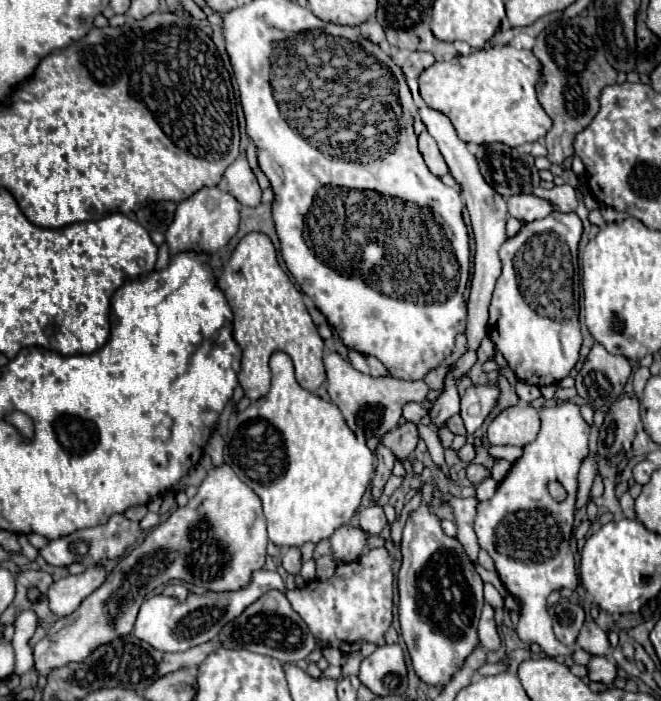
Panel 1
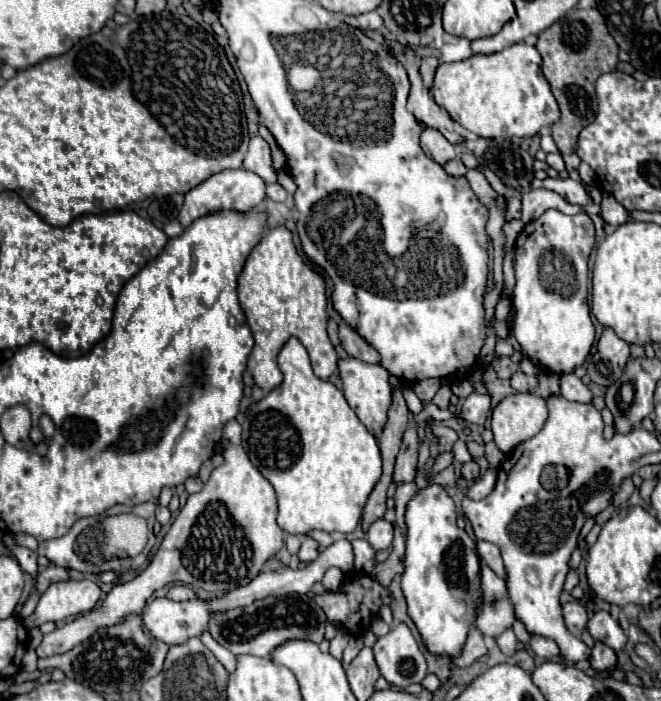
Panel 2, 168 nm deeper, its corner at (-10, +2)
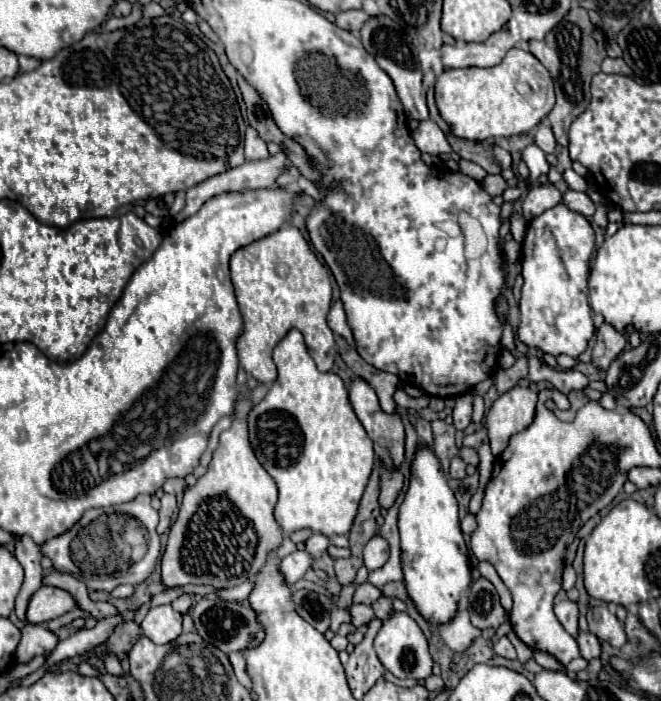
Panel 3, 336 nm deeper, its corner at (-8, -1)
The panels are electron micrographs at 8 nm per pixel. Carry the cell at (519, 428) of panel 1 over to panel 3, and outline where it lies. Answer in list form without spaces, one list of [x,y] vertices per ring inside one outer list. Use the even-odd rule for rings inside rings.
[[[515,385],[513,389],[495,399],[485,419],[491,441],[491,453],[495,457],[507,447],[511,435],[531,425],[535,405],[537,405],[537,393],[529,387],[519,385]]]

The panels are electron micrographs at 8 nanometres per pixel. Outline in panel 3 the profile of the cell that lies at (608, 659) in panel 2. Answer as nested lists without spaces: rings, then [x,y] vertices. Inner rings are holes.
[[[579,631],[579,635],[577,635],[577,645],[579,645],[579,649],[581,649],[581,657],[585,657],[587,661],[601,655],[599,639],[597,639],[593,633],[589,633],[589,631]]]

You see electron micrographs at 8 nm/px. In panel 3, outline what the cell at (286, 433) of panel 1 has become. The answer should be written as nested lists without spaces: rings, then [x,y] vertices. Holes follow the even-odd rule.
[[[291,329],[275,347],[273,361],[277,365],[277,379],[261,403],[249,413],[249,439],[251,447],[265,467],[265,471],[275,479],[279,487],[279,501],[275,505],[275,519],[283,531],[293,533],[299,529],[311,529],[323,535],[349,533],[351,523],[357,515],[359,501],[363,497],[365,485],[373,471],[375,455],[373,443],[367,437],[361,421],[357,419],[345,383],[335,373],[321,373],[309,355],[303,335]]]

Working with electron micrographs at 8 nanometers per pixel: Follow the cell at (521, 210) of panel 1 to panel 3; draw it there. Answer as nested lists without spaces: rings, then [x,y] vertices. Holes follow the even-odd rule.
[[[553,185],[531,187],[523,200],[523,219],[530,222],[543,211],[561,203],[561,191]]]

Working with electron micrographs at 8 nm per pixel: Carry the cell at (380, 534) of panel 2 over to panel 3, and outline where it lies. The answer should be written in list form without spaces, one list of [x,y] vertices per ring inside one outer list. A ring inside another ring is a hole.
[[[375,535],[363,549],[363,563],[369,571],[375,571],[383,567],[387,559],[389,559],[389,545],[383,537]]]

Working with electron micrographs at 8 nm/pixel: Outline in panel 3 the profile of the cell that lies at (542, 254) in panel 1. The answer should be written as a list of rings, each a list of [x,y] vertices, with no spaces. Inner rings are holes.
[[[563,203],[547,209],[543,215],[535,217],[529,223],[525,241],[523,241],[523,289],[521,289],[521,325],[517,331],[517,337],[527,345],[541,349],[543,353],[551,355],[569,355],[569,357],[579,357],[587,345],[589,339],[595,333],[593,325],[593,311],[589,307],[589,289],[587,289],[587,275],[589,275],[589,261],[595,249],[595,233],[591,223],[581,215],[571,209],[567,209]]]

